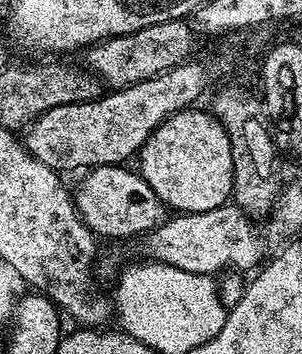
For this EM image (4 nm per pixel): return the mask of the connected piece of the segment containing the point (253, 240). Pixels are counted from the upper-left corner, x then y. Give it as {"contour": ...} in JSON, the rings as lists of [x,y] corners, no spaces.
{"contour":[[[227,204],[208,208],[208,212],[175,213],[145,235],[144,242],[150,253],[147,255],[155,262],[163,262],[172,268],[184,268],[184,272],[218,276],[231,268],[245,272],[263,265],[267,257],[266,242],[258,226],[259,223],[249,218],[240,207]]]}

